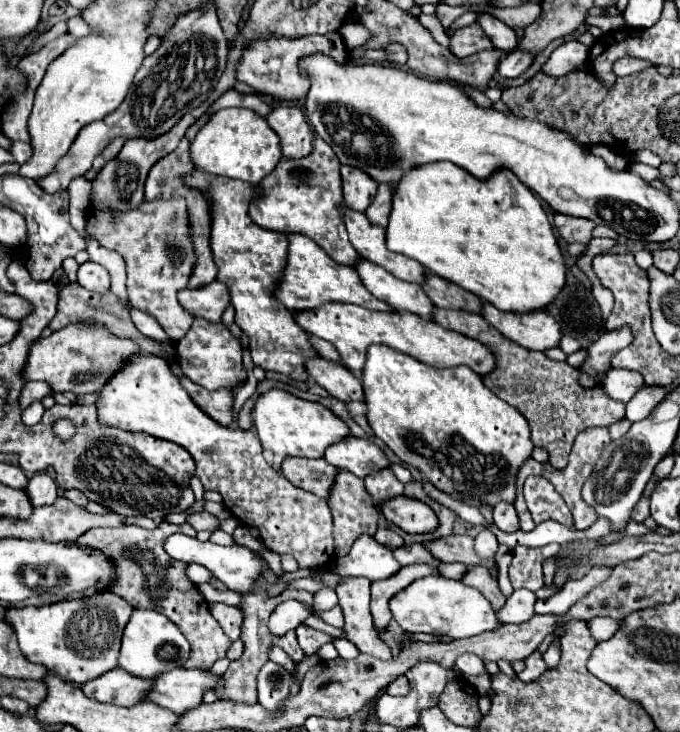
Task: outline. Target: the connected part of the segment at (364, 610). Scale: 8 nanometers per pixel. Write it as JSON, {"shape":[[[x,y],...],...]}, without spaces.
{"shape":[[[363,577],[341,579],[337,585],[339,605],[345,615],[343,639],[357,645],[361,653],[369,653],[377,659],[391,659],[391,649],[377,637],[373,619],[369,613],[369,587],[371,583]]]}

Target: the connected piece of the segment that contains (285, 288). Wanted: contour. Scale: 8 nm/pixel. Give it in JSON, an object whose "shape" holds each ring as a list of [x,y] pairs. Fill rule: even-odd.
{"shape":[[[287,235],[287,239],[289,239],[289,257],[287,257],[287,267],[283,271],[283,277],[277,285],[277,299],[285,303],[289,311],[293,313],[315,311],[325,303],[333,303],[333,301],[361,305],[371,311],[387,311],[387,313],[395,311],[393,307],[379,301],[365,289],[365,285],[361,283],[353,267],[335,263],[315,241],[311,241],[305,235]]]}

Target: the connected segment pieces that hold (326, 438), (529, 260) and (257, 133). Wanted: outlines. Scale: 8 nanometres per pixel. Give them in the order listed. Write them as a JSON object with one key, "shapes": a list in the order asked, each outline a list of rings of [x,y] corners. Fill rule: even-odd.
{"shapes":[[[[271,389],[257,399],[257,405],[253,409],[253,423],[263,449],[271,455],[269,463],[277,473],[281,473],[281,463],[287,457],[321,459],[327,447],[351,437],[349,427],[327,407],[313,401],[303,401],[281,389]]],[[[435,163],[435,165],[423,165],[421,169],[411,169],[411,173],[407,173],[403,177],[403,181],[397,183],[395,193],[393,193],[393,211],[389,217],[389,225],[387,225],[387,247],[393,253],[405,255],[409,259],[419,261],[425,269],[429,269],[431,273],[439,275],[441,279],[447,279],[459,287],[463,287],[465,291],[475,293],[477,297],[481,297],[483,301],[495,305],[501,311],[509,311],[509,313],[529,313],[529,311],[541,311],[547,305],[553,303],[553,299],[561,293],[561,289],[565,287],[565,259],[561,255],[559,243],[555,239],[553,227],[539,203],[539,199],[525,189],[525,185],[521,185],[517,181],[517,177],[513,177],[513,173],[497,173],[497,177],[489,177],[489,181],[477,181],[473,177],[469,177],[469,173],[465,173],[465,169],[453,165],[453,163]]],[[[239,107],[239,109],[221,109],[209,119],[209,123],[197,133],[197,137],[191,143],[191,157],[193,163],[205,173],[241,179],[245,183],[257,185],[257,181],[261,181],[277,167],[283,153],[279,137],[267,125],[267,121],[251,109]]]]}

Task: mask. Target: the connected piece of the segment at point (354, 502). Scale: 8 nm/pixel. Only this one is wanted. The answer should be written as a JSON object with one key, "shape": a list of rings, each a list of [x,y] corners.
{"shape":[[[341,471],[337,475],[335,485],[333,485],[333,491],[331,491],[331,497],[329,497],[329,507],[331,507],[331,513],[333,513],[333,521],[335,521],[333,541],[335,541],[335,553],[339,557],[345,557],[349,553],[353,541],[359,535],[373,535],[377,531],[379,511],[377,511],[377,505],[373,503],[373,499],[369,497],[369,493],[363,485],[363,479]]]}

